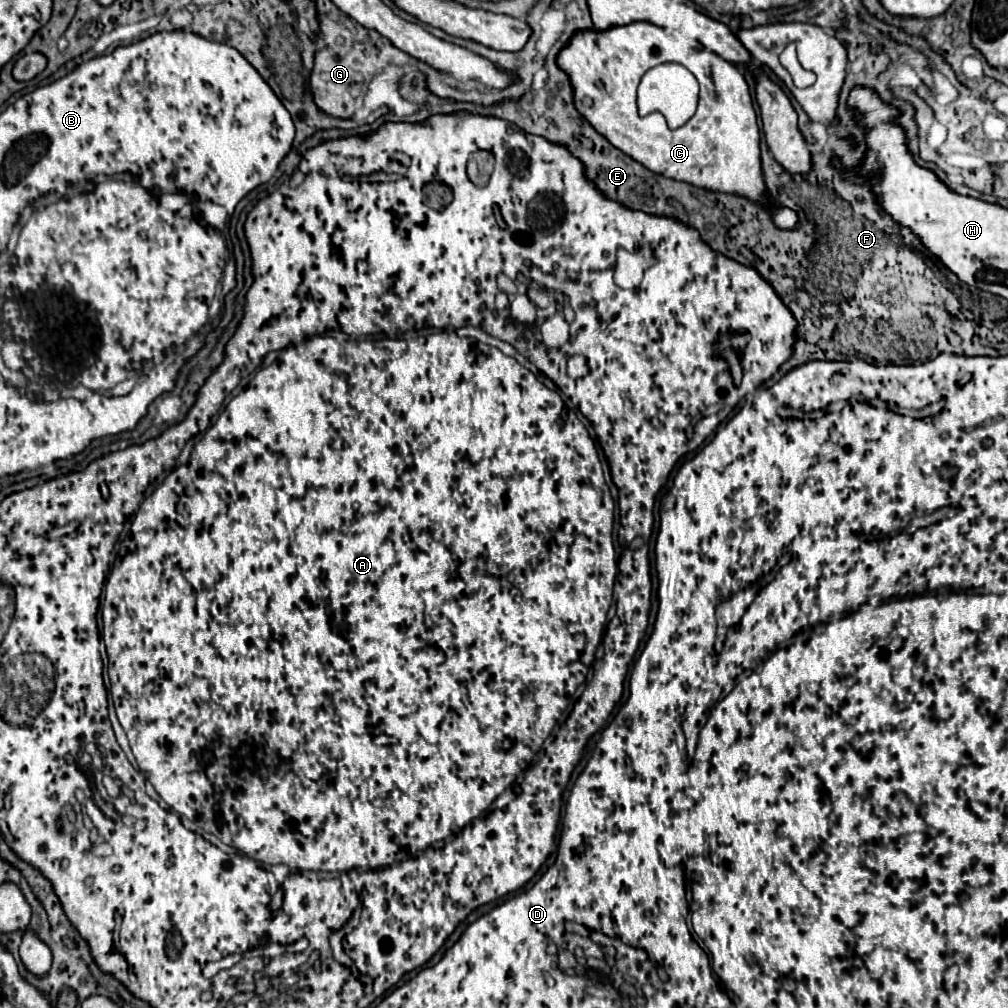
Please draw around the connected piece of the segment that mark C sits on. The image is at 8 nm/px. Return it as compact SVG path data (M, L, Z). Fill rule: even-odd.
M629 23L603 33L581 31L571 39L571 45L559 53L557 63L571 79L577 111L607 137L613 147L643 167L709 191L735 193L759 203L767 201L761 177L757 113L751 89L737 65L707 51L679 31L667 31L651 23ZM667 61L685 65L701 85L697 113L687 125L675 131L667 127L665 117L659 113L639 117L635 103L635 89L641 77L651 67Z

